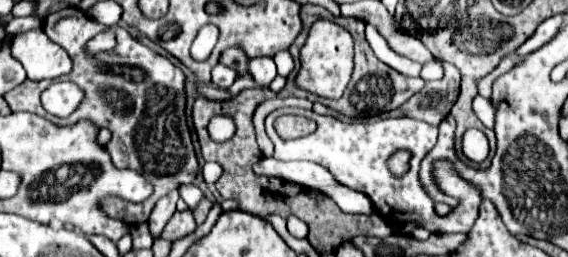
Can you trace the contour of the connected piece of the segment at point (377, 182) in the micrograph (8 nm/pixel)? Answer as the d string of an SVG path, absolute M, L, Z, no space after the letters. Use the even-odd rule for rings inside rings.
M276 109L266 117L266 133L274 143L274 159L280 159L280 161L306 159L306 161L314 161L314 163L330 169L330 173L334 175L334 179L338 183L368 195L372 199L376 211L380 213L380 217L386 223L416 221L416 223L424 225L430 233L468 233L478 217L479 207L483 201L480 191L476 187L468 185L464 179L460 179L448 161L436 161L434 173L436 173L440 189L446 195L458 197L460 203L446 217L438 217L434 213L432 199L426 193L424 185L420 183L418 173L420 173L420 161L436 145L438 129L424 121L410 119L410 117L382 119L380 116L374 116L371 117L371 123L367 120L363 120L363 123L358 121L342 123L334 117L324 117L314 111L306 111L306 109L290 109L290 111ZM286 113L310 117L312 121L316 121L316 131L306 137L298 137L298 139L290 139L290 141L278 137L272 123L278 115L286 115ZM398 149L408 149L412 153L412 159L410 159L410 171L396 179L390 175L390 171L386 167L386 159Z

